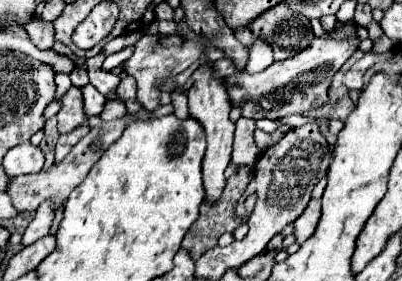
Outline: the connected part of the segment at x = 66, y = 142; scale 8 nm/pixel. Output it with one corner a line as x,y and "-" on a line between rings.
85,122
85,124
81,124
77,130
59,136
59,140
57,140
57,156
55,156
55,162
61,162
61,160
69,154
69,150
71,150
87,132
89,132
89,124

